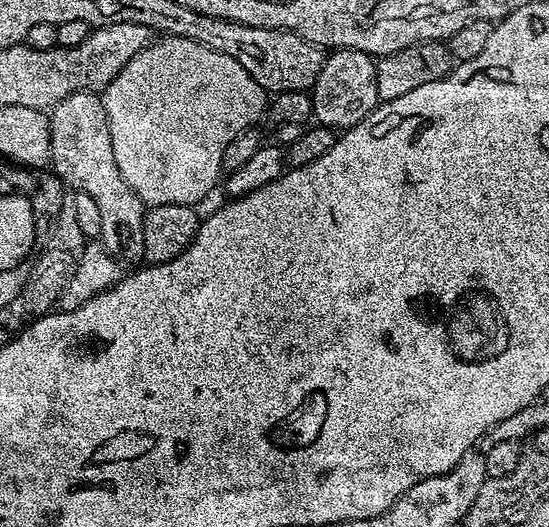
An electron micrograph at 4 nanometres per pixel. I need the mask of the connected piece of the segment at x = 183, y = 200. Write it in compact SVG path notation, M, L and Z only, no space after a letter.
M166 37L161 41L165 42L154 41L132 58L127 68L103 91L111 148L123 180L131 184L131 192L135 192L146 207L163 204L196 207L216 186L218 189L227 144L231 144L239 132L250 129L260 114L262 117L267 94L251 80L247 68L231 56L186 38Z

